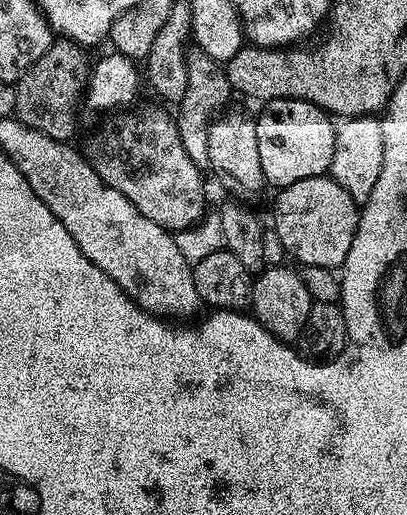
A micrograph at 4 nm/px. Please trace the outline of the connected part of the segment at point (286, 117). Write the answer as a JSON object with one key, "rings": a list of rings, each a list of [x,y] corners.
{"rings":[[[286,97],[268,101],[262,108],[254,123],[264,182],[268,186],[282,187],[297,183],[297,179],[324,176],[333,159],[336,122],[311,101]]]}

